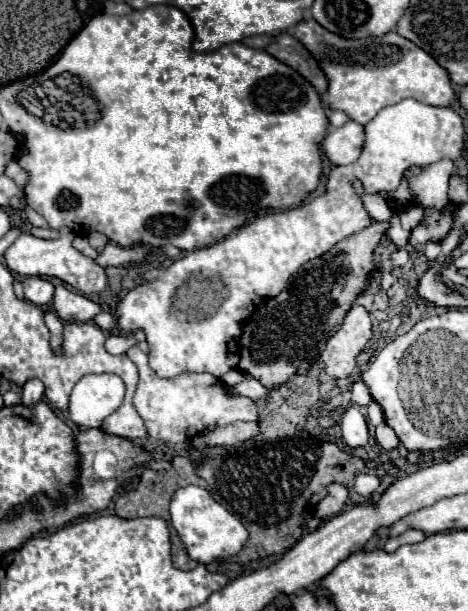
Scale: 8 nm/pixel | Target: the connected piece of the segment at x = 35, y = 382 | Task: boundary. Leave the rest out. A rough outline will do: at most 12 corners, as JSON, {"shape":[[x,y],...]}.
{"shape":[[38,378],[22,386],[22,404],[34,406],[44,396]]}

